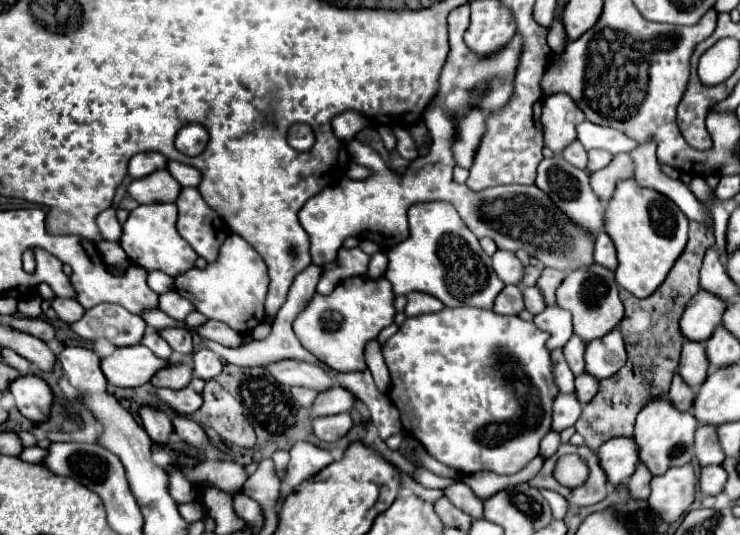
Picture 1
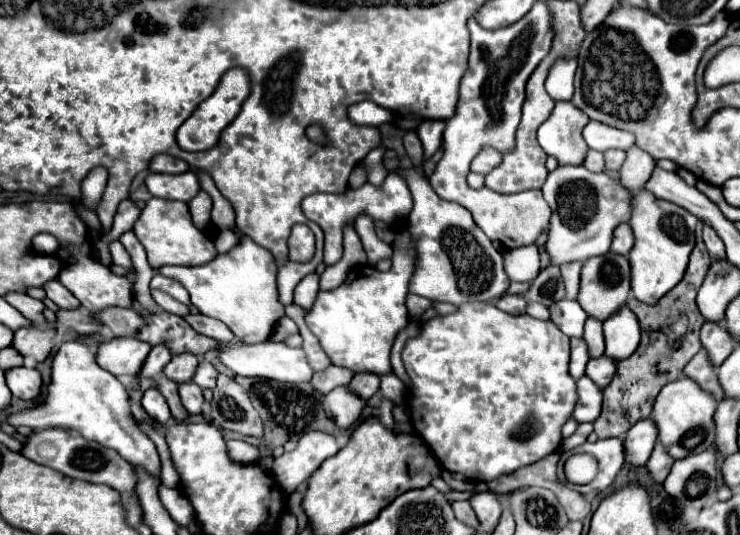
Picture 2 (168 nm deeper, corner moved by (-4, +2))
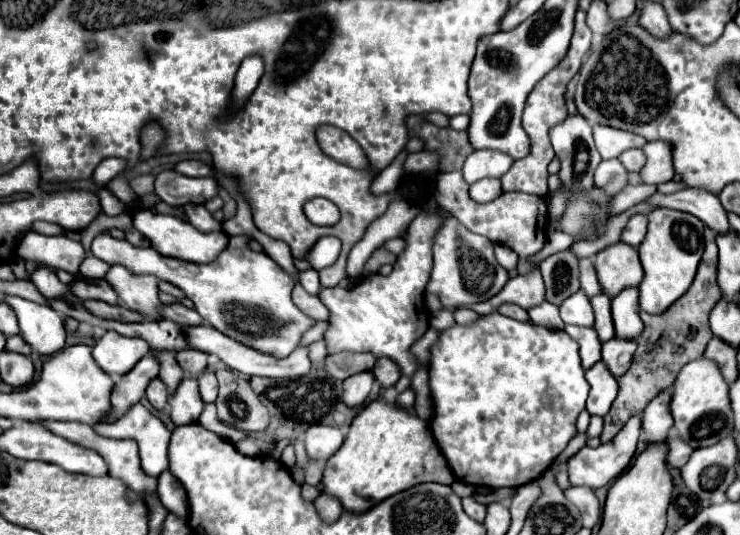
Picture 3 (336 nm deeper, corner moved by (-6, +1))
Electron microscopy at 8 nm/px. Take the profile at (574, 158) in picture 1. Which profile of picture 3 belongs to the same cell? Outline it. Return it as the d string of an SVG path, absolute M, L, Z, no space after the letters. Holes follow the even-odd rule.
M601 160L595 170L595 184L609 194L617 194L627 186L627 170L619 160Z

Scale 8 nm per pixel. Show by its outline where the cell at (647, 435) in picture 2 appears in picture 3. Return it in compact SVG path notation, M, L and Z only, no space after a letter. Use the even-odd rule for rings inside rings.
M669 390L663 396L651 400L651 404L647 404L647 408L643 410L641 430L645 434L645 442L649 444L665 442L669 438L669 430L673 428L671 414L667 412L667 396L671 396Z

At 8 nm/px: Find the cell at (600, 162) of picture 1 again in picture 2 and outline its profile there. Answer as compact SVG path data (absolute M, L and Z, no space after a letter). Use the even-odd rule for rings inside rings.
M619 149L605 151L605 169L607 171L619 171L623 161L625 161L625 151L619 151Z

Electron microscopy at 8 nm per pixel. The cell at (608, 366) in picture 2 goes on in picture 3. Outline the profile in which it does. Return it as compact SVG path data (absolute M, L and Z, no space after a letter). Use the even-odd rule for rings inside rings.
M613 338L607 344L603 344L601 362L607 366L607 370L615 378L619 378L619 376L623 376L627 372L629 364L631 364L631 358L635 354L635 348L637 348L637 342L635 340Z

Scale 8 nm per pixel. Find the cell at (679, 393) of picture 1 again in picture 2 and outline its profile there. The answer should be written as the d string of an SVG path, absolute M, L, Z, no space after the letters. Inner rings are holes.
M701 349L701 351L687 363L687 367L683 369L683 375L691 377L693 381L697 381L705 391L711 391L717 401L723 399L723 391L721 391L721 385L719 385L719 379L717 379L717 369L711 365L705 349Z

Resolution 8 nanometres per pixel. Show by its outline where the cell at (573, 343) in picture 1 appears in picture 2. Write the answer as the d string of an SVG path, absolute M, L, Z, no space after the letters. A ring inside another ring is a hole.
M587 319L585 323L585 335L583 339L587 341L589 347L589 357L601 357L605 351L605 339L603 339L603 323L597 319Z

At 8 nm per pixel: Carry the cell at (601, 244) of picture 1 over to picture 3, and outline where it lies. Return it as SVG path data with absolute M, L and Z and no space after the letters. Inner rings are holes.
M635 214L635 216L629 218L629 222L627 222L627 226L625 226L623 234L621 234L621 242L637 248L641 244L641 240L643 240L645 232L647 232L647 216Z

